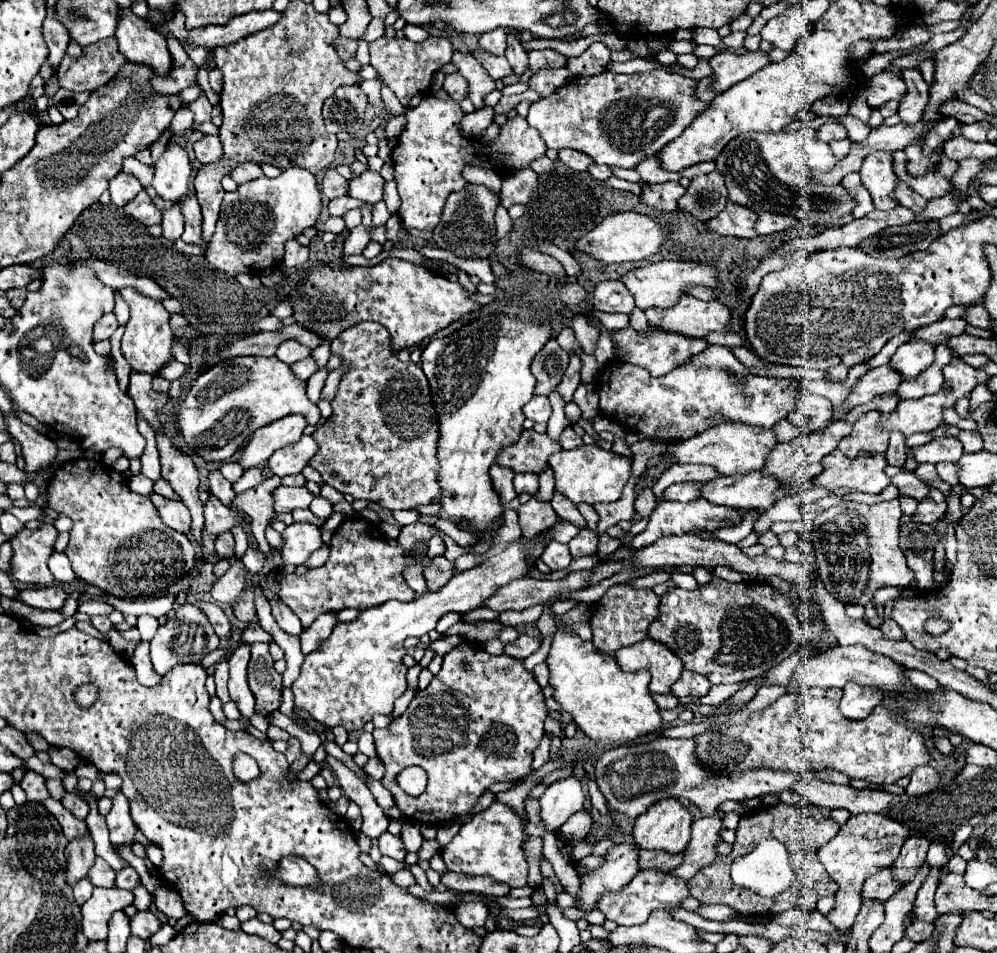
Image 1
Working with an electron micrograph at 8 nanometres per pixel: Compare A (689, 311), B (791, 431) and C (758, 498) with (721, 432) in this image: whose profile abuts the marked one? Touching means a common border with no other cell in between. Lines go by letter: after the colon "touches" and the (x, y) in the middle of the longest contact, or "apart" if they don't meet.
A: apart
B: touches (775, 435)
C: touches (742, 474)

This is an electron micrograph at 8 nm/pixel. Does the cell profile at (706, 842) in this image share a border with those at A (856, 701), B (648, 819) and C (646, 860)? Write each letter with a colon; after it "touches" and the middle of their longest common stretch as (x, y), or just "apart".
A: apart
B: touches (690, 837)
C: touches (680, 863)

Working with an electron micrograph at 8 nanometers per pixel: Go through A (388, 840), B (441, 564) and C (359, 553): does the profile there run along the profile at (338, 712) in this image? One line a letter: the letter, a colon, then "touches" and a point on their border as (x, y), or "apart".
A: apart
B: touches (442, 585)
C: touches (388, 600)

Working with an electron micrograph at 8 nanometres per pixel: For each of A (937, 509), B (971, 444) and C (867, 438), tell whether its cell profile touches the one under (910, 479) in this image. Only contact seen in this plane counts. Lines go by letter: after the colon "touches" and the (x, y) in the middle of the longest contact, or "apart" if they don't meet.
A: touches (926, 495)
B: apart
C: apart

